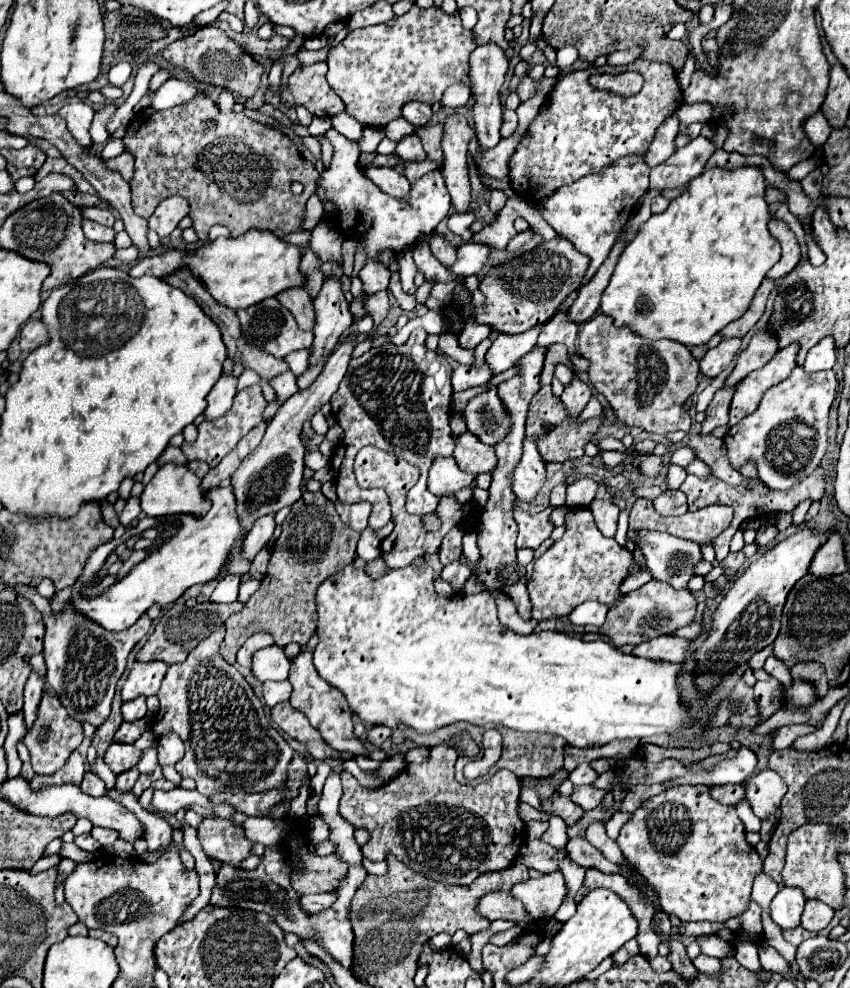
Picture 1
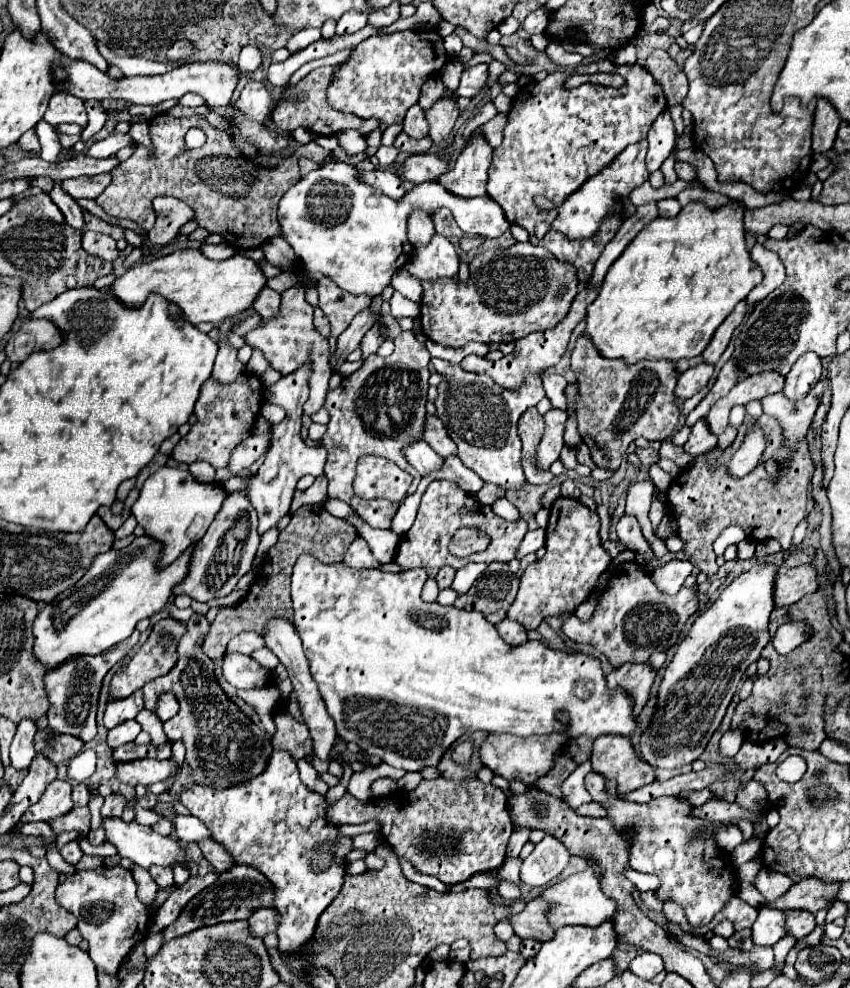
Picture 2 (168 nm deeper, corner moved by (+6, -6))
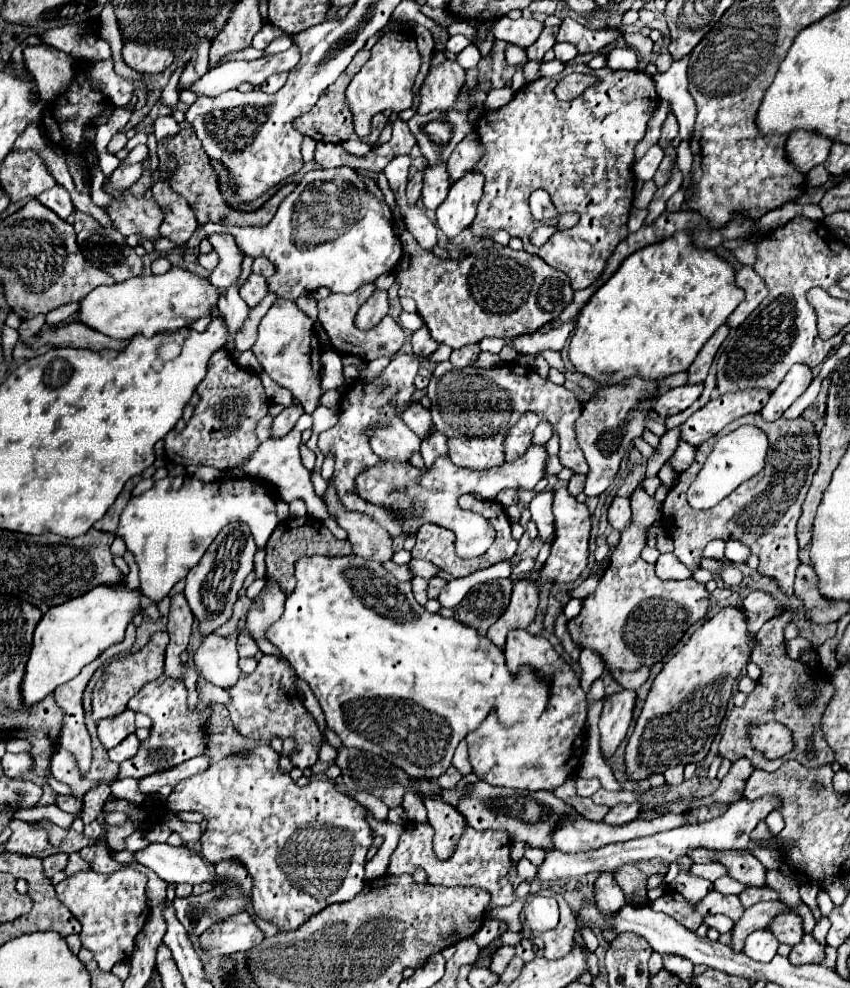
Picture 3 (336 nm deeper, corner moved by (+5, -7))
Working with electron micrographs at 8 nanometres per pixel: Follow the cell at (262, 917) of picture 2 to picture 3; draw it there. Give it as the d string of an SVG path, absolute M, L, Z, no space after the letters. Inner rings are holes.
M239 913L223 923L213 925L199 937L199 945L213 957L227 957L239 951L249 951L263 941L263 931L249 913Z

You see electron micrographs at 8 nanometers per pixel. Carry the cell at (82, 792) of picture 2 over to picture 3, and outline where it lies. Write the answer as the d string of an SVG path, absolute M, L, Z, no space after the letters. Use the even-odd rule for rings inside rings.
M59 795L57 797L57 803L55 803L59 809L67 811L67 813L73 813L73 815L79 815L81 807L83 807L83 801L73 797L73 795Z

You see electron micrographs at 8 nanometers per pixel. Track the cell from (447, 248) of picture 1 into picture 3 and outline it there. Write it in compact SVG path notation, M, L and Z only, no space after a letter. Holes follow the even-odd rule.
M417 171L415 177L409 179L409 183L407 183L407 199L409 199L409 205L415 205L417 199L419 199L419 195L421 195L421 179L423 179L423 175L421 175L421 171Z

